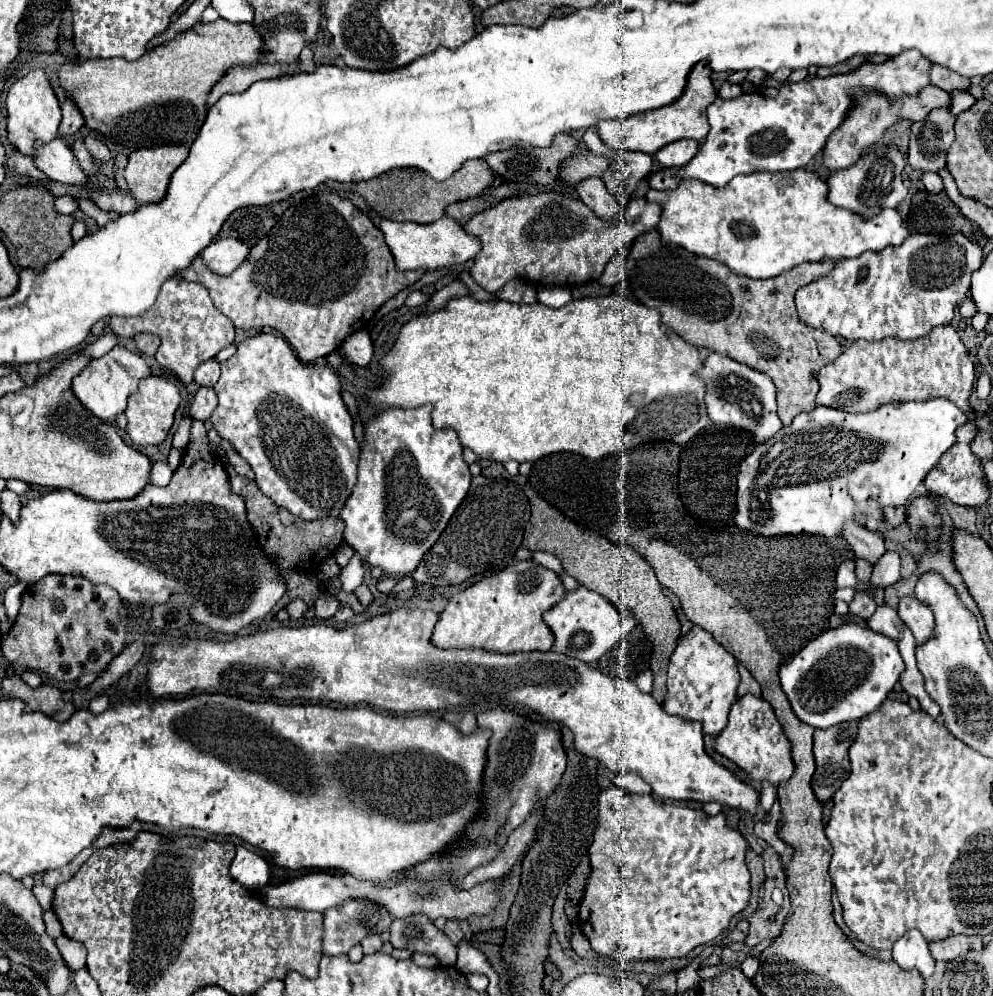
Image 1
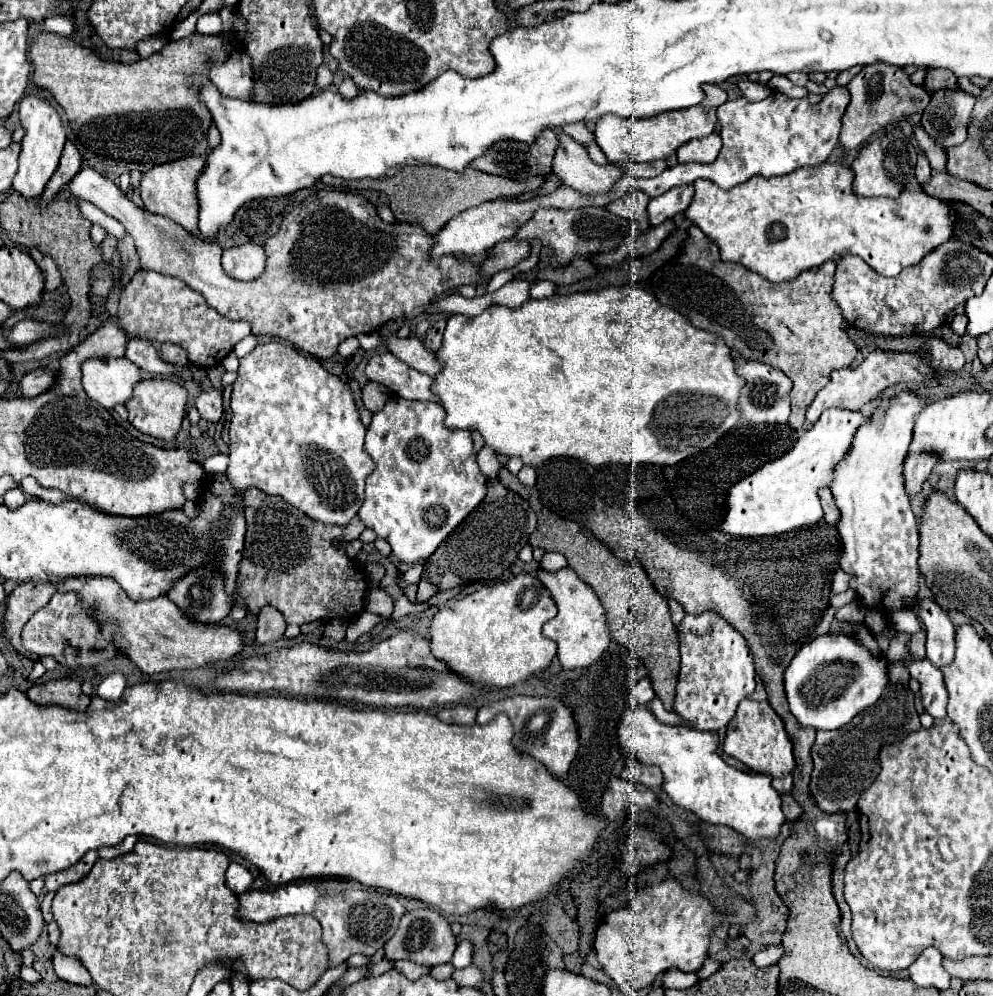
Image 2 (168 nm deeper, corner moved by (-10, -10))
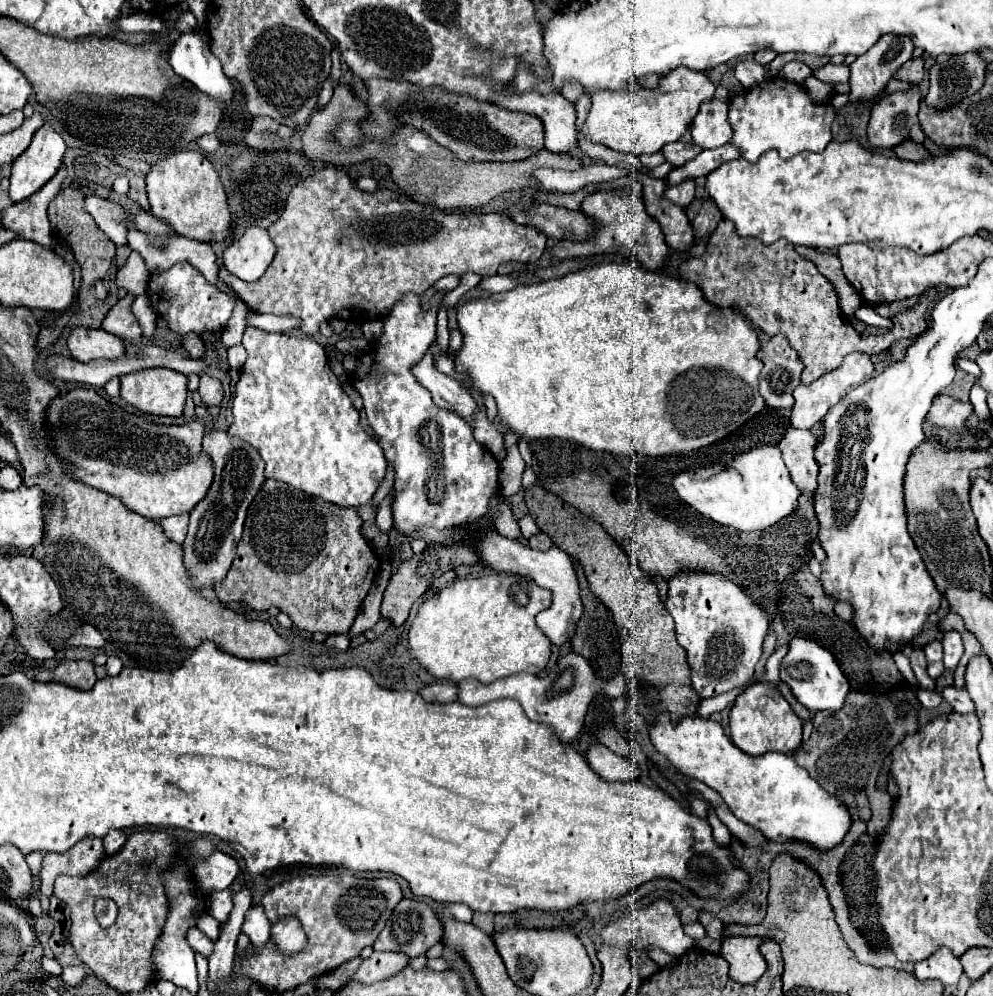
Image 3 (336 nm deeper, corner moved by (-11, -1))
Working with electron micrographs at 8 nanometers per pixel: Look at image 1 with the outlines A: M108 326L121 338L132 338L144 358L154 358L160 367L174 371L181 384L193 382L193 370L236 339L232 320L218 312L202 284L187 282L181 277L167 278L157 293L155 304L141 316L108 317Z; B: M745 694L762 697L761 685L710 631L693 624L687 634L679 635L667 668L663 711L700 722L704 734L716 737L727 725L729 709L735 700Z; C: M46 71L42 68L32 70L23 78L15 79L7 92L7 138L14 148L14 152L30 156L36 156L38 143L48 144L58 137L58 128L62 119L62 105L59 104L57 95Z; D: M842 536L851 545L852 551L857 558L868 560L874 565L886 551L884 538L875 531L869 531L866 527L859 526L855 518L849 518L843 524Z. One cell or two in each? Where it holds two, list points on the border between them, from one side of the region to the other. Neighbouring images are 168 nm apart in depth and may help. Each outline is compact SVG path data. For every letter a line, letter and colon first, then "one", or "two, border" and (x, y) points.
A: two, border (131, 337), (139, 332), (154, 333), (160, 340), (154, 357)
B: two, border (740, 665), (737, 668), (739, 673), (739, 683), (736, 687), (737, 697)
C: one
D: one

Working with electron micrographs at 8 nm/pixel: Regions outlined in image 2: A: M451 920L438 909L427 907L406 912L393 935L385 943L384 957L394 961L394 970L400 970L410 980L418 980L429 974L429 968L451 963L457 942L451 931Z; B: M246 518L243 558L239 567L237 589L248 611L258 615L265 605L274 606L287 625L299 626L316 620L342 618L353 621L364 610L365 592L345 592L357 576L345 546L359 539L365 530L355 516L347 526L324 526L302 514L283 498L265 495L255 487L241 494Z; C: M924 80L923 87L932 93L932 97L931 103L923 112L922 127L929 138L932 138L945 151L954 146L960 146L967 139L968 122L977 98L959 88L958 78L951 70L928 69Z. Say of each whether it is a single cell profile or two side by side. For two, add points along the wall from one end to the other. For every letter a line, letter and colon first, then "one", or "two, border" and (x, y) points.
A: two, border (394, 961), (408, 959), (429, 967)
B: one
C: two, border (959, 89), (941, 88), (931, 92)

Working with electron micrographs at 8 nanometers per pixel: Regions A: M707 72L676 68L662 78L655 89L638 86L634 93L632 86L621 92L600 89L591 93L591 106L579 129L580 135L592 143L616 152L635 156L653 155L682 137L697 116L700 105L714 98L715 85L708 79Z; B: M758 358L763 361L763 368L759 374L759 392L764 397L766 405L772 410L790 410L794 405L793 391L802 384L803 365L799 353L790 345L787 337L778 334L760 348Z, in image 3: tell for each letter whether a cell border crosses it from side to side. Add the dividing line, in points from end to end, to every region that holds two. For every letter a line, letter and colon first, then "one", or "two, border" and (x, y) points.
A: one
B: one

